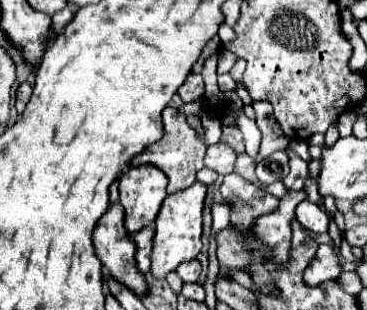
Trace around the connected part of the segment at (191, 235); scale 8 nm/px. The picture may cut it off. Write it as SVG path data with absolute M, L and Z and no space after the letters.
M195 182L193 186L177 194L171 194L163 200L163 206L155 220L153 254L151 254L151 274L155 278L165 278L181 262L189 262L201 252L201 220L203 220L201 212L203 212L205 194L207 194L207 186Z

